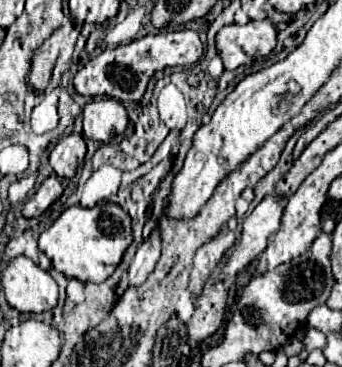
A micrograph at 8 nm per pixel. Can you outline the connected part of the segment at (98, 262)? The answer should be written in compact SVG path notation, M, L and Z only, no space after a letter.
M99 202L95 208L67 208L55 224L39 236L39 250L47 254L53 268L63 276L77 278L81 282L103 282L115 272L131 240L129 214L119 204Z

